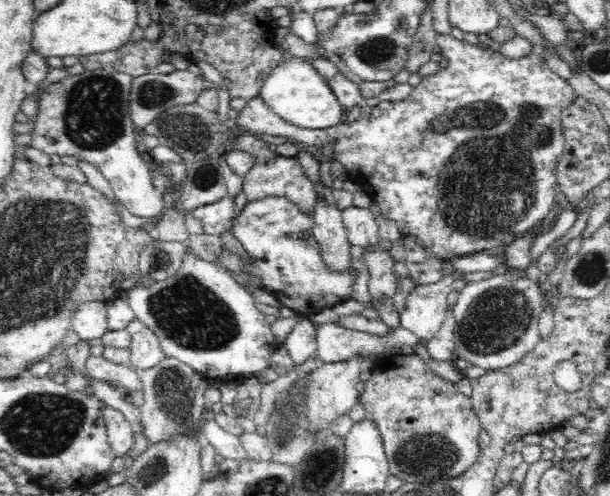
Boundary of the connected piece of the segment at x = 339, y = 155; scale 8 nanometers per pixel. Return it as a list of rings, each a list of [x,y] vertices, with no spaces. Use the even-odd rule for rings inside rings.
[[[442,33],[437,35],[436,44],[440,46],[441,54],[450,60],[448,67],[439,68],[433,75],[422,77],[421,82],[413,87],[406,99],[394,102],[380,101],[376,107],[371,107],[372,111],[368,115],[361,116],[356,121],[347,121],[345,119],[342,123],[334,125],[334,127],[321,130],[298,128],[290,123],[283,122],[281,118],[278,118],[278,115],[275,115],[266,106],[263,99],[256,95],[239,112],[233,125],[244,134],[261,135],[262,133],[268,133],[268,135],[274,135],[274,137],[290,137],[292,141],[297,141],[300,147],[309,145],[309,149],[332,143],[331,155],[333,155],[333,159],[340,161],[347,172],[348,179],[363,187],[363,191],[377,203],[382,218],[398,221],[401,224],[403,235],[412,234],[412,236],[416,236],[427,251],[430,251],[432,256],[442,259],[442,261],[449,261],[456,256],[474,254],[477,251],[490,249],[491,247],[507,246],[516,234],[523,234],[534,228],[540,228],[542,221],[544,221],[545,217],[548,217],[548,213],[550,213],[550,209],[555,203],[554,186],[557,185],[555,171],[562,157],[565,143],[561,127],[561,113],[566,107],[572,105],[572,100],[575,100],[576,93],[570,83],[568,83],[568,80],[554,73],[550,66],[546,64],[545,59],[540,59],[534,53],[528,55],[528,57],[522,57],[522,59],[507,59],[498,51],[482,49],[482,47],[477,47],[477,45],[469,45],[458,41],[451,35],[442,35]]]

